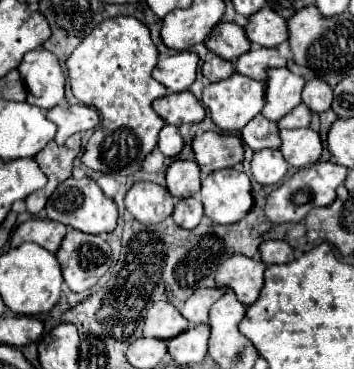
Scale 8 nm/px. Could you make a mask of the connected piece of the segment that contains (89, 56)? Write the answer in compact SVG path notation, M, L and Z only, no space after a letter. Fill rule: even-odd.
M135 17L105 19L67 57L65 67L73 95L81 103L95 107L101 115L101 123L81 155L81 161L89 169L119 175L141 171L145 155L157 145L157 135L165 125L151 107L153 99L167 95L167 87L151 77L155 65L157 47L149 37L147 25Z

